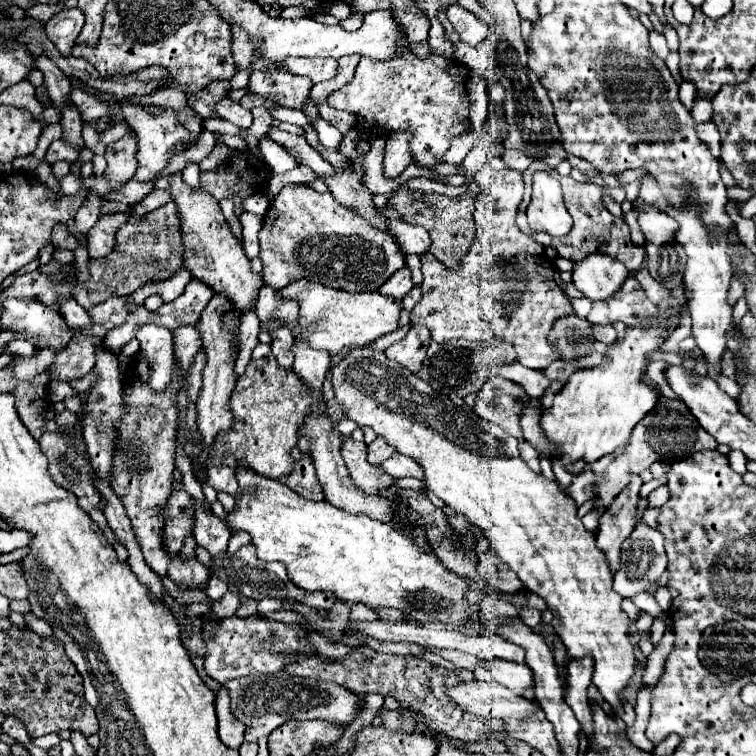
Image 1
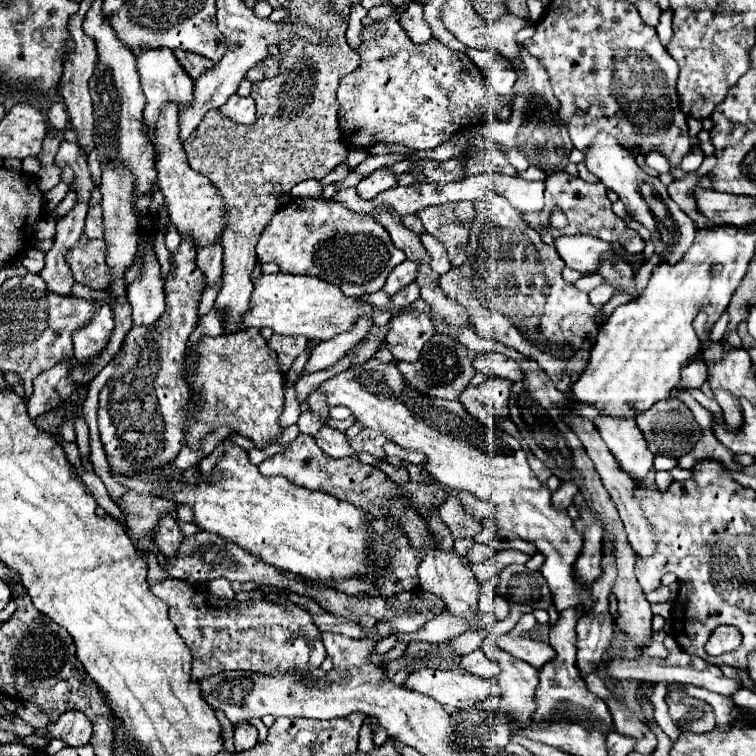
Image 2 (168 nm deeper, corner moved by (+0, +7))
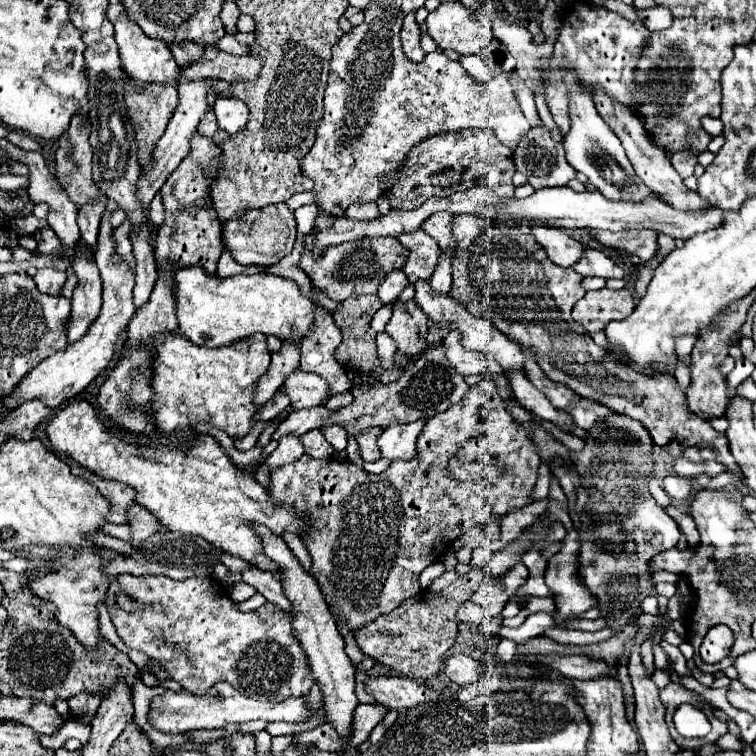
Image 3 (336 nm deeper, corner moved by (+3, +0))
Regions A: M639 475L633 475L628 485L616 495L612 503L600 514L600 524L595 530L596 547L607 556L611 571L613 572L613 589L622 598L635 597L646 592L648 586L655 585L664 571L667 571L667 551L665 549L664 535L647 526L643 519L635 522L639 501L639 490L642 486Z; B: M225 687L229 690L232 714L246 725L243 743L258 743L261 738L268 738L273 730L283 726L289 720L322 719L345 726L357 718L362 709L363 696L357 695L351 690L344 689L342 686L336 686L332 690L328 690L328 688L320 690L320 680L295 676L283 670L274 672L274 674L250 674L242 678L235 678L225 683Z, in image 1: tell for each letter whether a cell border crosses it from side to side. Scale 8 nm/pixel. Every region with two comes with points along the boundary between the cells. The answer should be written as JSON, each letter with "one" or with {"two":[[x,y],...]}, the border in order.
{"A":{"two":[[636,523],[629,536],[620,546],[619,562],[615,573]]},"B":"one"}

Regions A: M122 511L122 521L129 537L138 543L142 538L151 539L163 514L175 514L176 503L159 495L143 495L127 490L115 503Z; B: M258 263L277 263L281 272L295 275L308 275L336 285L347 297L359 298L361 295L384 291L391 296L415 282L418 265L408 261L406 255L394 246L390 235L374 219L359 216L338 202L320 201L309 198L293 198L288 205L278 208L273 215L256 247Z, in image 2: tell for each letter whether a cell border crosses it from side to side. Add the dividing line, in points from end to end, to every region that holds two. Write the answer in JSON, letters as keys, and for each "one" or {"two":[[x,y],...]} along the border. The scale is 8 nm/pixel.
{"A":"one","B":{"two":[[406,260],[400,262],[387,275],[381,287],[382,289]]}}

